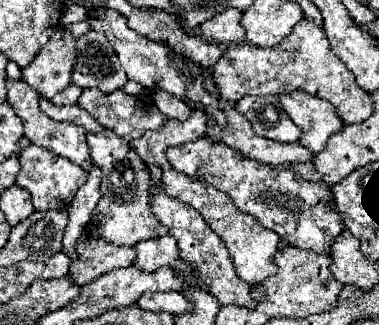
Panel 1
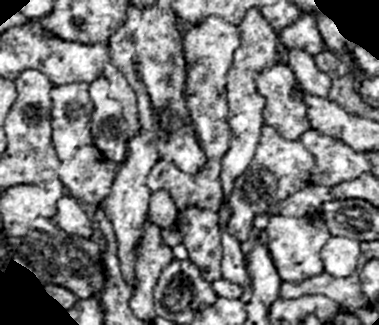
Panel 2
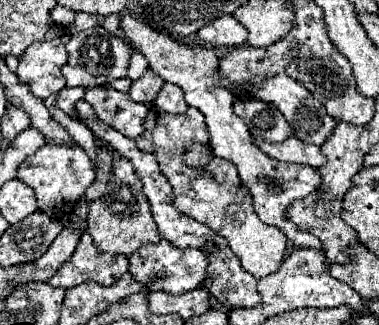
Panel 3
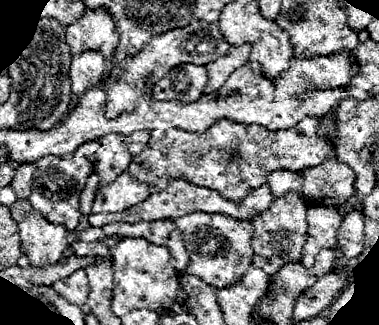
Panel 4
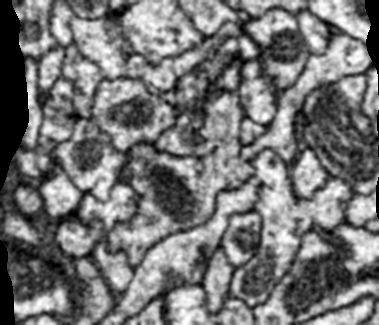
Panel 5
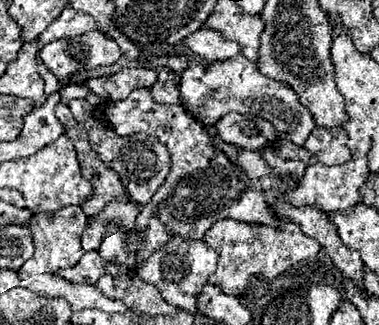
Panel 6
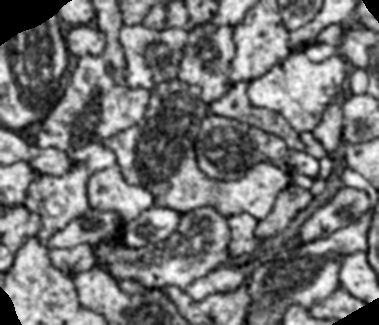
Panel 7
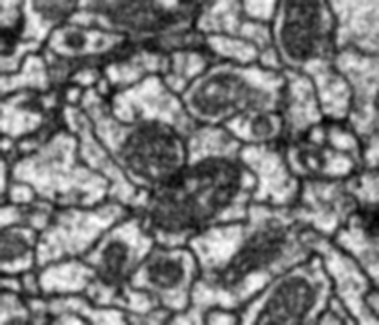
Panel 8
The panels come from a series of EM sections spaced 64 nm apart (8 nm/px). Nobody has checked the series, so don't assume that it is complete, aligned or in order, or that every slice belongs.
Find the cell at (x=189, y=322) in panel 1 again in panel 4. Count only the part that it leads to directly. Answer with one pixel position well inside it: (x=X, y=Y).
(x=350, y=240)

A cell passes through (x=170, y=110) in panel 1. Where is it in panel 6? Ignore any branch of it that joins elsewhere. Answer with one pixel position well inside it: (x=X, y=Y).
(x=166, y=92)

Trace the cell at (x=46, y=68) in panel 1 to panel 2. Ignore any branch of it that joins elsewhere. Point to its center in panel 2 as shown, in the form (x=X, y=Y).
(x=222, y=322)

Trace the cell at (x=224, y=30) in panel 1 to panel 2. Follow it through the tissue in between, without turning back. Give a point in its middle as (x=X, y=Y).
(x=71, y=216)

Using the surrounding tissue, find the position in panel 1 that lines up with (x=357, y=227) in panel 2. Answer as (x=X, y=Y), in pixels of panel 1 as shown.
(x=25, y=235)

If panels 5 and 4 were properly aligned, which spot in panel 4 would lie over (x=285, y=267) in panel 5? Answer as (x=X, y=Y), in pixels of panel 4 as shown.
(x=166, y=36)

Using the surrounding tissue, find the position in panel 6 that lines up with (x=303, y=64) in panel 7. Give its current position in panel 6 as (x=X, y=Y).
(x=32, y=196)

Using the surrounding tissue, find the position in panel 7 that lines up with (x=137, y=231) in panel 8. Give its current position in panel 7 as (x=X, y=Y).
(x=201, y=77)

